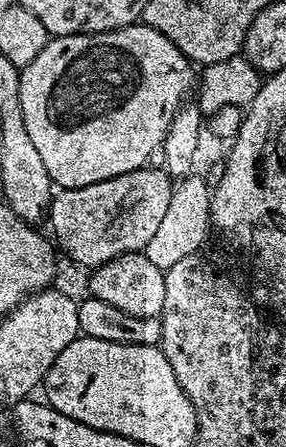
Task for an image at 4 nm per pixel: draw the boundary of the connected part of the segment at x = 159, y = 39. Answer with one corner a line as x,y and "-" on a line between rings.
143,22
127,24
124,28
117,28
115,32
92,32
88,36
57,36
49,39
48,44
30,62
30,66
20,69
20,101
22,102
22,118
26,122
26,134
30,134
30,142
34,142
34,147
38,150
38,155
42,157
42,163
46,165
46,174
50,174
53,185
57,189
61,188
81,188
90,186
94,182
102,182
106,178
118,178
118,174
133,172
145,167
152,155
157,155
158,149
163,145
166,138
166,130
170,130
170,122
174,114
185,103
188,87
194,84
194,65
192,61
186,59
182,50
170,42
158,30
146,26

